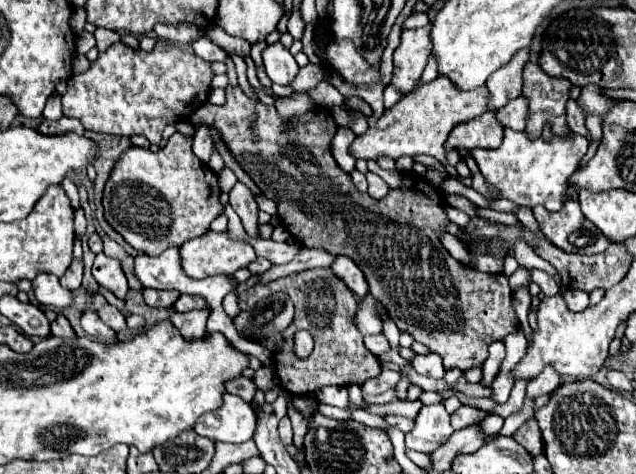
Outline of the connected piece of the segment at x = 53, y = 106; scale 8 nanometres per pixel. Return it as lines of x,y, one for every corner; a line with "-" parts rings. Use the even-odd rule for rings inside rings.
54,93
48,98
44,110
42,112
42,117
47,120
57,120
63,116
62,113
62,103
61,95

